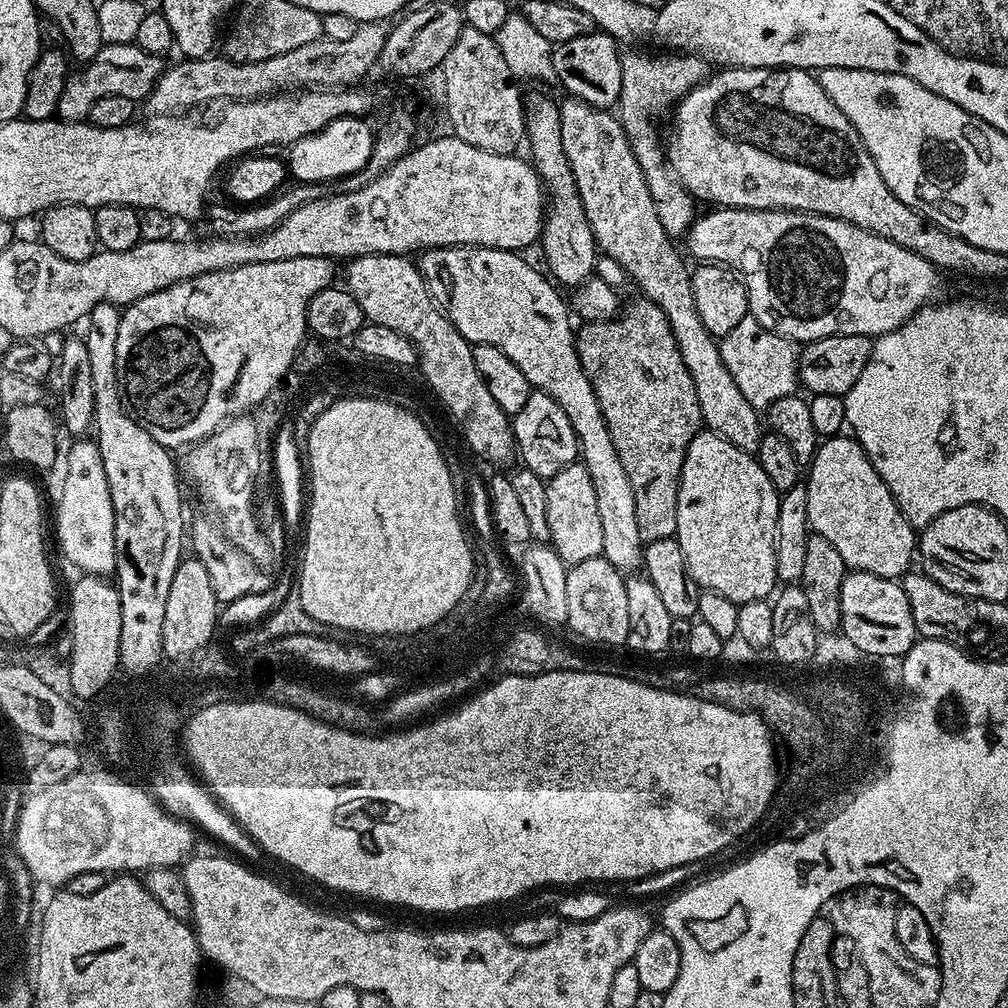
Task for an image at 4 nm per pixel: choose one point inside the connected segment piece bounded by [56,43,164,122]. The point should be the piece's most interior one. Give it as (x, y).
(118, 70)

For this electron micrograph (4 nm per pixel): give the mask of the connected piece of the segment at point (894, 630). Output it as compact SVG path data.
M849 571L841 584L840 627L854 646L867 649L877 658L903 657L918 639L908 596L896 580L883 580L865 572Z

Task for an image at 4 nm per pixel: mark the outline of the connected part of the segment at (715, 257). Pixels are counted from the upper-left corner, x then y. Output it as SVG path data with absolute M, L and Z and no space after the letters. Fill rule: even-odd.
M717 207L716 212L712 212L708 217L698 218L693 221L692 227L686 233L688 240L688 252L696 262L711 262L713 264L723 264L725 268L736 273L744 284L744 289L748 295L748 310L751 316L758 321L766 330L770 330L779 336L793 342L811 342L813 340L825 340L828 336L867 336L875 338L893 332L900 327L905 320L910 319L918 308L923 308L929 303L932 291L936 288L937 269L932 263L886 238L882 238L873 232L867 232L865 228L860 228L856 224L851 224L849 220L836 220L832 216L817 216L810 212L786 212L783 210L754 210L753 208L725 208Z

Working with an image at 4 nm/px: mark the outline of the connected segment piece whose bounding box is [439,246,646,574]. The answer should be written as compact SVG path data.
M461 246L458 248L445 248L439 253L440 260L448 267L448 304L446 303L446 311L448 319L451 320L452 325L458 330L458 334L462 334L462 338L466 338L469 344L485 344L486 346L498 346L498 350L502 350L502 354L506 354L506 358L510 358L510 362L514 362L514 366L518 366L518 370L522 370L522 374L526 374L526 378L531 382L533 389L550 394L558 402L558 406L562 406L562 410L566 414L566 418L570 418L570 426L574 430L576 439L578 441L578 452L582 457L582 463L590 470L594 488L596 490L596 497L598 498L598 512L599 517L602 518L602 555L604 559L612 563L613 566L621 572L621 574L636 574L643 569L644 566L644 545L646 541L640 537L638 530L638 514L636 513L636 503L634 502L634 494L630 486L630 480L626 474L622 462L618 458L618 452L614 450L614 442L610 438L610 430L604 421L604 415L600 409L598 398L592 389L592 383L588 380L588 375L582 370L580 359L576 353L576 338L574 335L574 327L568 321L570 317L569 307L566 302L560 298L559 294L555 292L557 289L553 283L549 282L538 272L535 272L526 261L523 260L523 255L517 254L512 250L505 250L503 248L473 248L471 246Z

